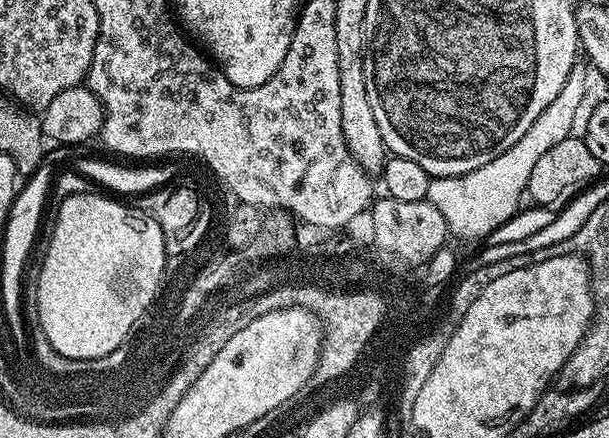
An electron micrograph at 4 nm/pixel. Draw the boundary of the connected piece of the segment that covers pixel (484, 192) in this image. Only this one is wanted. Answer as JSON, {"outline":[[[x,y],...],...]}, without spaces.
{"outline":[[[575,63],[564,87],[560,87],[560,95],[536,115],[536,123],[504,151],[504,155],[496,155],[484,167],[476,167],[476,171],[468,171],[455,177],[435,177],[428,187],[426,200],[444,215],[444,223],[451,234],[463,237],[466,241],[486,239],[494,229],[514,217],[524,201],[526,184],[532,179],[532,167],[550,148],[556,147],[563,139],[568,139],[575,132],[574,120],[582,109],[582,100],[586,97],[586,69],[582,63]]]}

